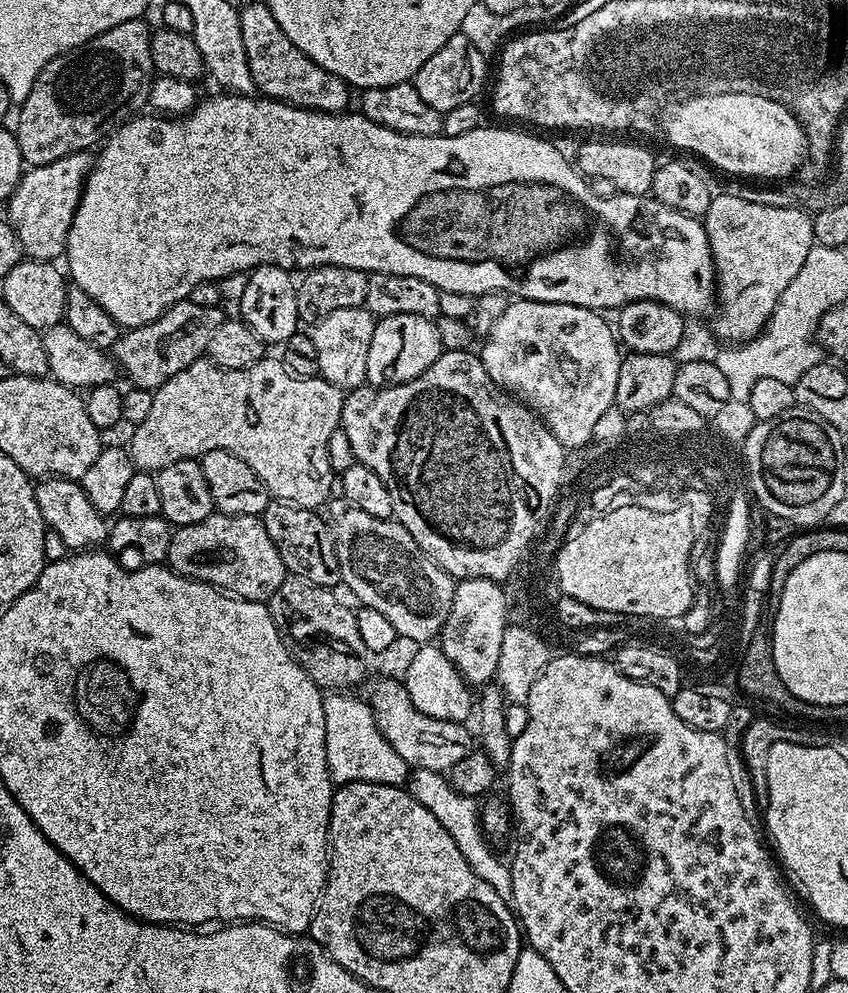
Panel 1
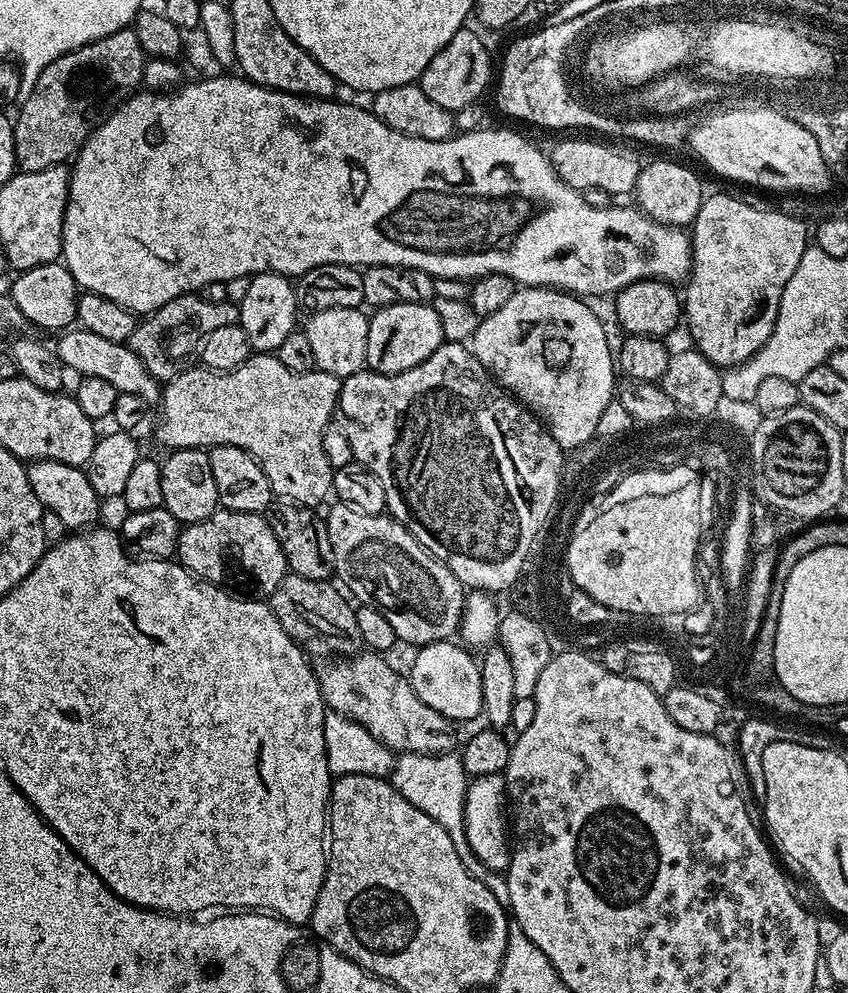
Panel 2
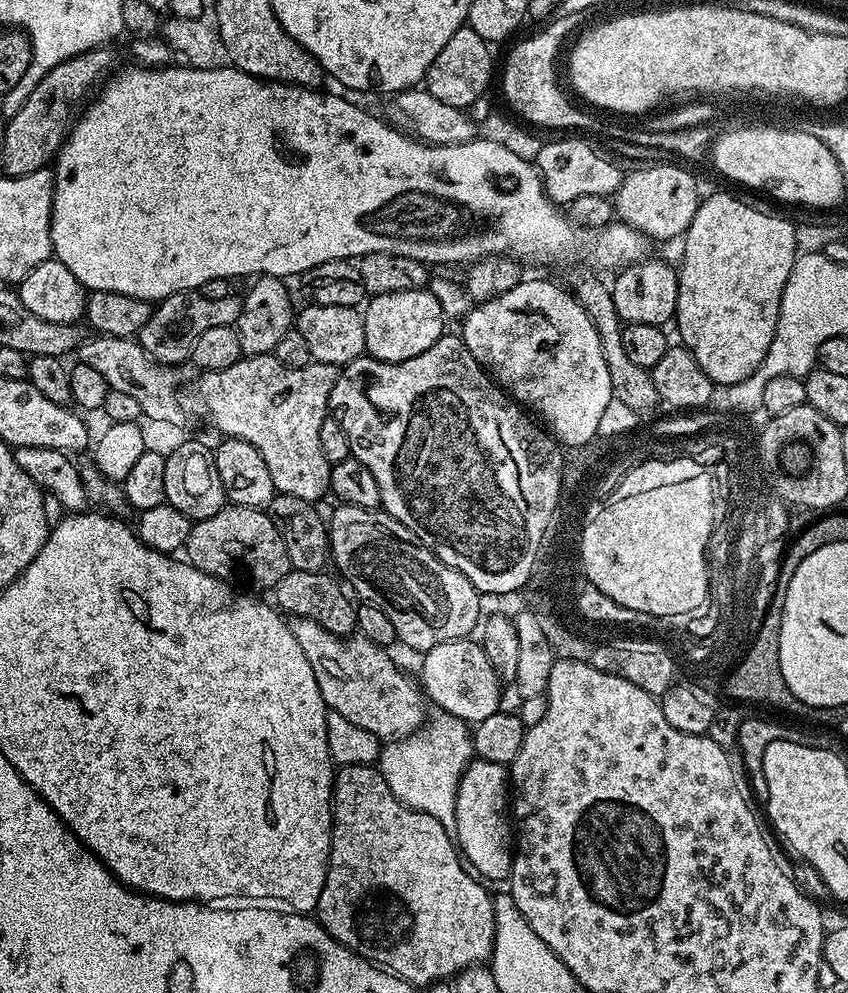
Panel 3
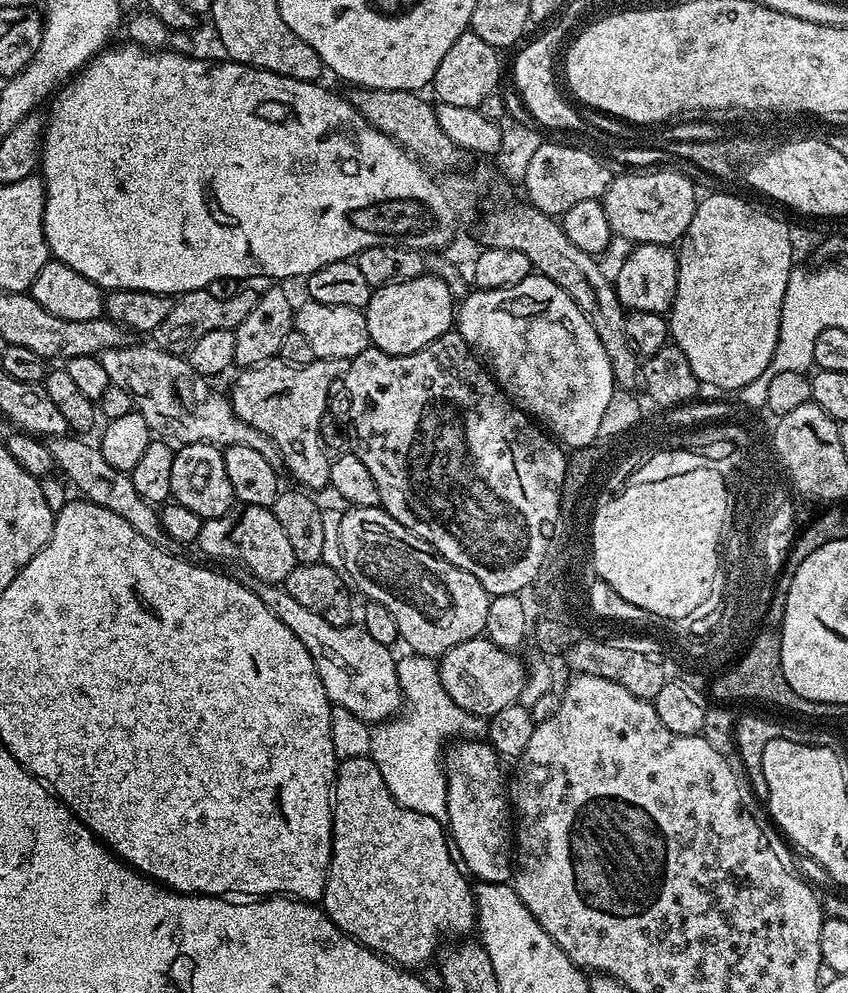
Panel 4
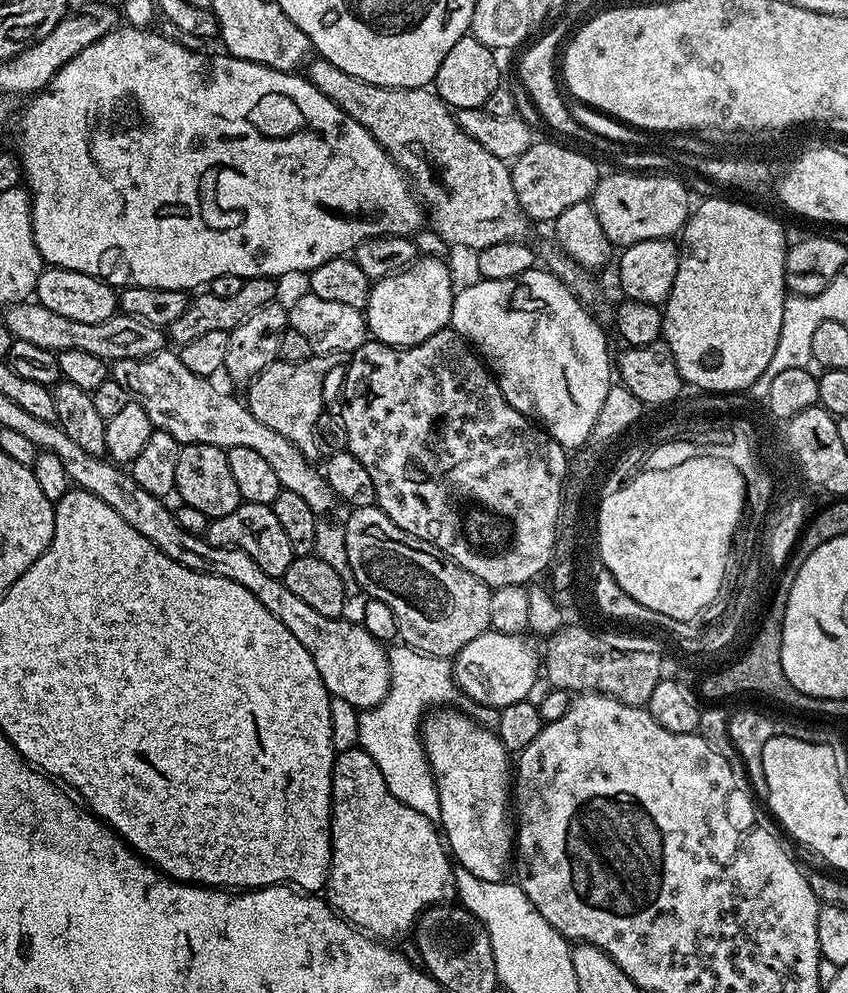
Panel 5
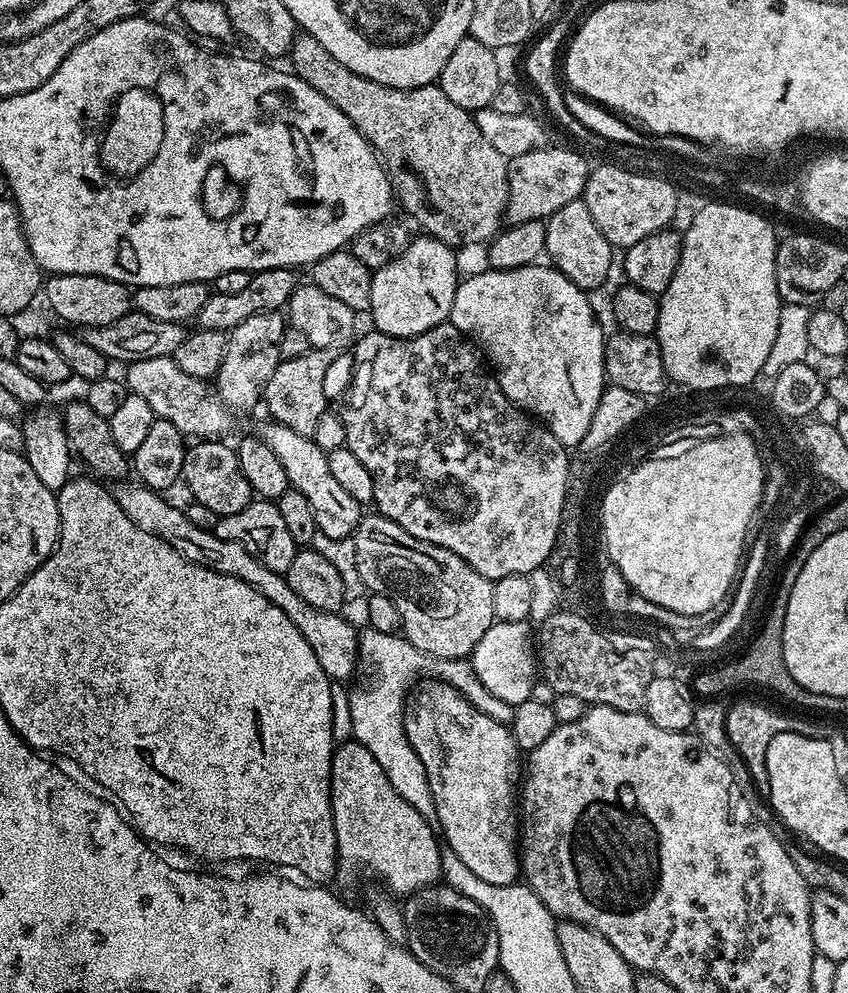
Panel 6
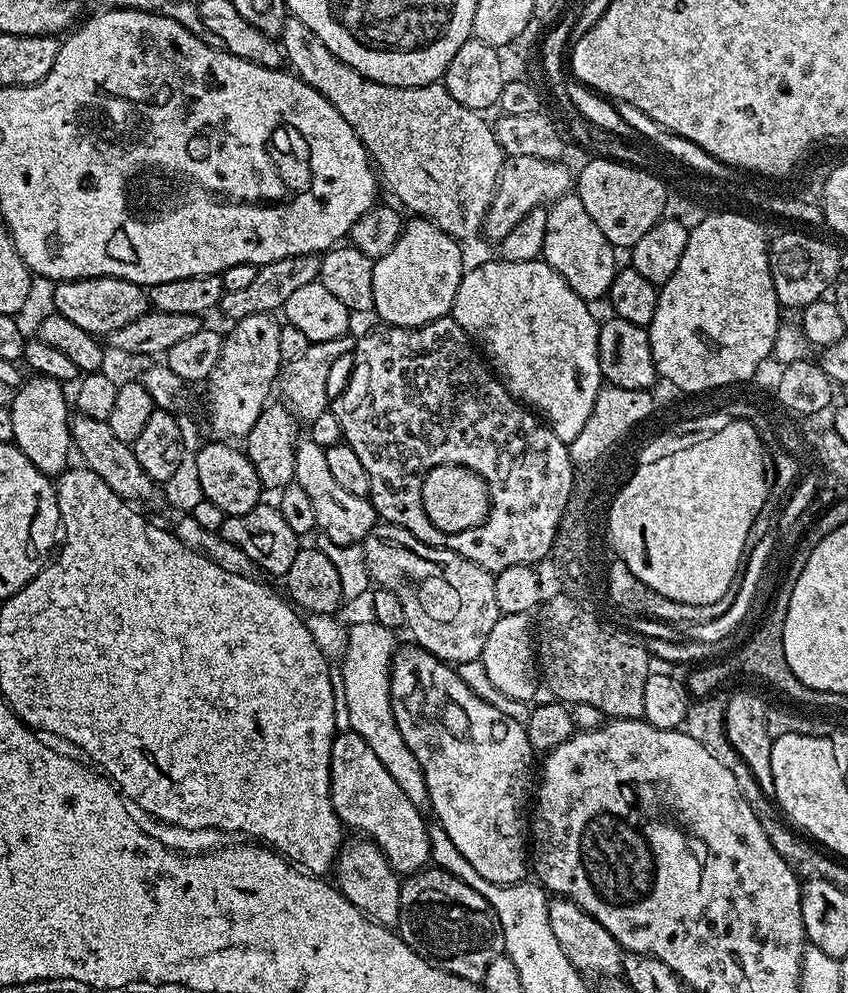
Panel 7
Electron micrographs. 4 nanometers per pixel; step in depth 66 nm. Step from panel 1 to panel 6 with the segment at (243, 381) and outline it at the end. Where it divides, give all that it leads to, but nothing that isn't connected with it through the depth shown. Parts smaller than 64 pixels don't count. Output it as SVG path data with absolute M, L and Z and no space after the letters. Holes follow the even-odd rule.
M313 348L302 358L281 360L274 370L272 377L266 382L262 397L263 407L268 407L268 412L277 424L290 426L290 430L298 430L298 434L311 436L318 418L329 407L328 396L324 393L324 383L328 380L328 371L338 355L335 348Z

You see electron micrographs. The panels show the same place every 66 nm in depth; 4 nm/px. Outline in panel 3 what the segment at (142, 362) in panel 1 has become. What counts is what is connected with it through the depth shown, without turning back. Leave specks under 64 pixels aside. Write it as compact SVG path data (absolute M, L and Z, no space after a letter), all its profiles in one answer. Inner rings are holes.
M193 290L191 292L179 292L178 294L170 295L153 309L151 317L146 322L146 326L140 331L138 337L139 344L158 363L178 366L178 363L184 360L185 362L191 361L194 342L198 342L198 338L202 338L202 334L206 334L206 330L212 329L213 326L235 325L236 319L242 314L243 305L243 299L236 294L226 298L206 298L199 290Z

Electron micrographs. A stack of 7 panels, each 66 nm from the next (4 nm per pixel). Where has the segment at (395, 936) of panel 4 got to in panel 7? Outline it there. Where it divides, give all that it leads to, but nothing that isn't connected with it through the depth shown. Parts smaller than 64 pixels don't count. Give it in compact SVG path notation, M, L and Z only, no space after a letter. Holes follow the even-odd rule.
M351 730L337 731L330 746L330 794L332 808L345 829L353 828L361 837L367 838L380 848L390 867L397 874L420 871L429 863L431 844L427 836L425 813L419 812L402 794L402 789L366 746L362 738Z

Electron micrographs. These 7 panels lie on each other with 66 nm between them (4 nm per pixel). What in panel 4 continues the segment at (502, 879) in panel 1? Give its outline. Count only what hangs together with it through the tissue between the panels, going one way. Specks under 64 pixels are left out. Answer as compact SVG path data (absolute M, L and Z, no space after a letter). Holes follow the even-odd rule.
M401 655L396 662L398 682L404 695L402 714L382 720L372 728L368 755L374 766L378 766L386 790L390 790L398 803L406 806L406 810L418 810L418 814L426 814L426 818L444 822L448 818L448 807L442 753L453 738L479 737L485 731L486 720L455 704L443 688L440 666L433 657L407 655Z

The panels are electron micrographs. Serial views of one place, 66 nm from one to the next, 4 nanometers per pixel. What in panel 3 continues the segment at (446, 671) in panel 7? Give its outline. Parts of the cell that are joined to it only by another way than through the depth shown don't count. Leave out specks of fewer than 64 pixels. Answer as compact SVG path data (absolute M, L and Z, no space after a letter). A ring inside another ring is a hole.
M473 759L458 782L454 840L467 867L485 881L507 881L512 875L514 828L509 817L508 820L504 817L504 808L506 812L509 804L509 769L505 765L494 764L489 760Z

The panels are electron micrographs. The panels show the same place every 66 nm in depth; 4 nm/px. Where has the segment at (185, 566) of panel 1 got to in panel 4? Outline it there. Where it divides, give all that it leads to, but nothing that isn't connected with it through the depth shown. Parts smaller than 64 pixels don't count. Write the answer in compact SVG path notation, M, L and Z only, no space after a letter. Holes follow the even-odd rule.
M240 504L218 518L203 521L195 547L212 560L229 560L232 564L241 564L248 568L244 570L265 580L267 584L283 585L290 570L297 565L290 541L286 539L278 518L274 518L271 507Z

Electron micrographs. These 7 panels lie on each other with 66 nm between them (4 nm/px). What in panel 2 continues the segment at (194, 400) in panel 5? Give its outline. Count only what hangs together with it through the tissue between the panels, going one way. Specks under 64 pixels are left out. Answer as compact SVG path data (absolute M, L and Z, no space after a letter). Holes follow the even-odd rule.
M71 328L63 331L59 342L55 343L57 356L61 363L69 370L76 371L77 375L103 378L111 382L117 392L137 394L152 406L159 401L162 395L160 382L145 368L139 356L125 343L110 342L81 328Z

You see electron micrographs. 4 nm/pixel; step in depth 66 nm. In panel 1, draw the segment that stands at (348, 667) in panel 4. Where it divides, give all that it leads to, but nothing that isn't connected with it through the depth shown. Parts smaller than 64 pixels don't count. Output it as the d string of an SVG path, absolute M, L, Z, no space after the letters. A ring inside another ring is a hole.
M380 678L376 684L376 693L370 696L372 713L378 730L402 754L402 758L413 769L425 768L435 772L447 773L454 762L466 758L473 747L474 740L468 737L467 727L458 721L442 721L424 714L415 708L410 696L399 679Z

